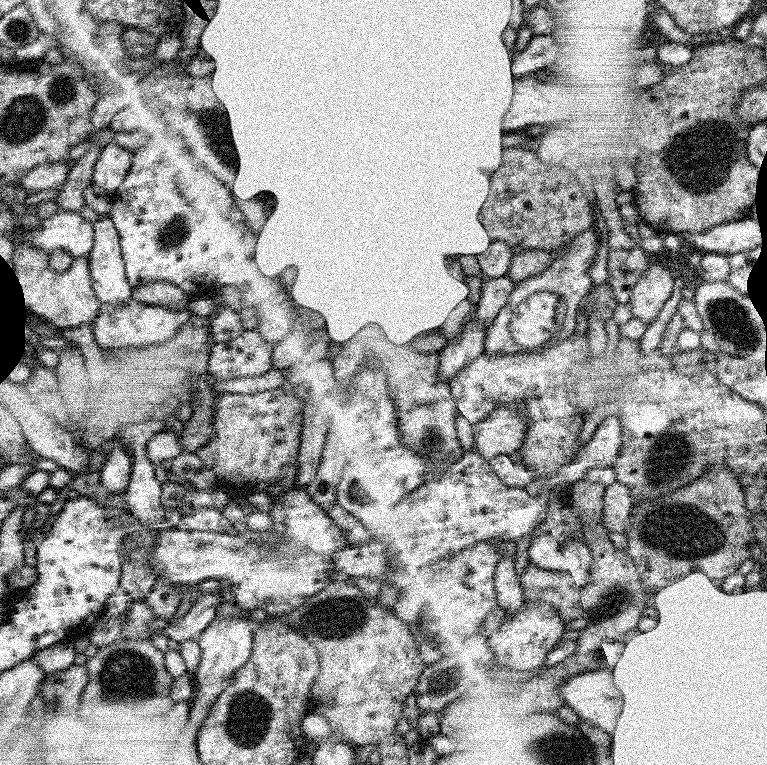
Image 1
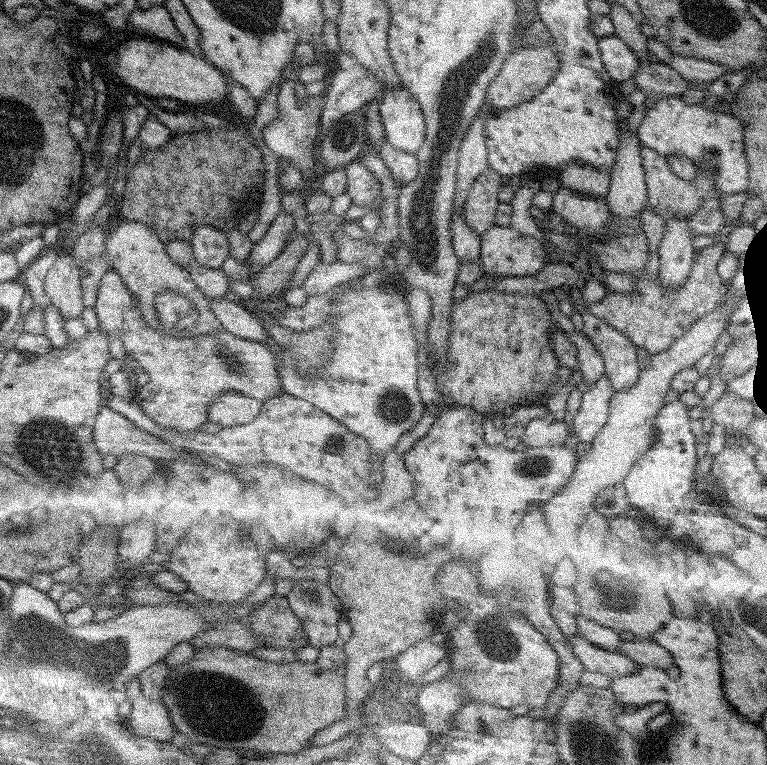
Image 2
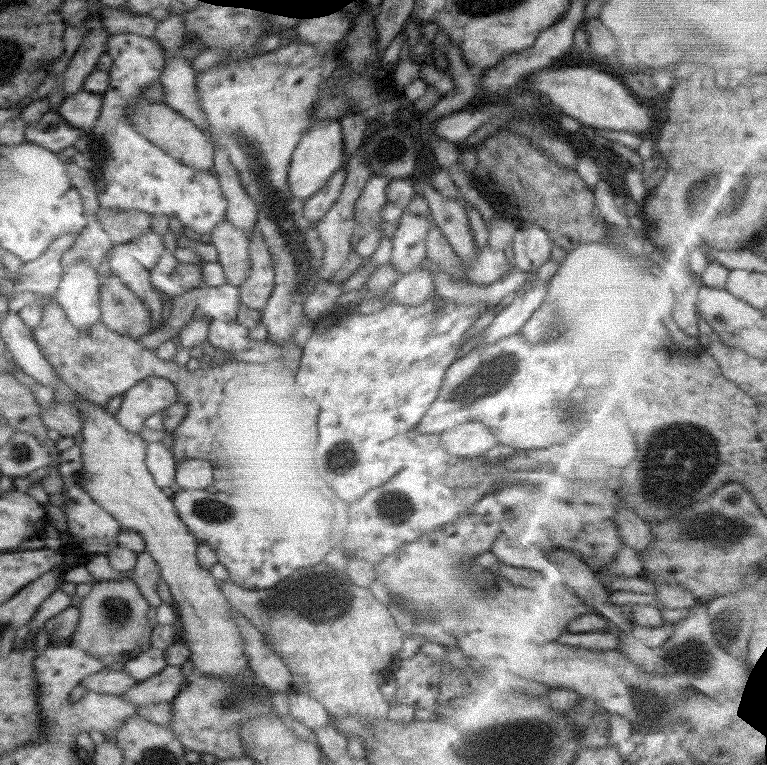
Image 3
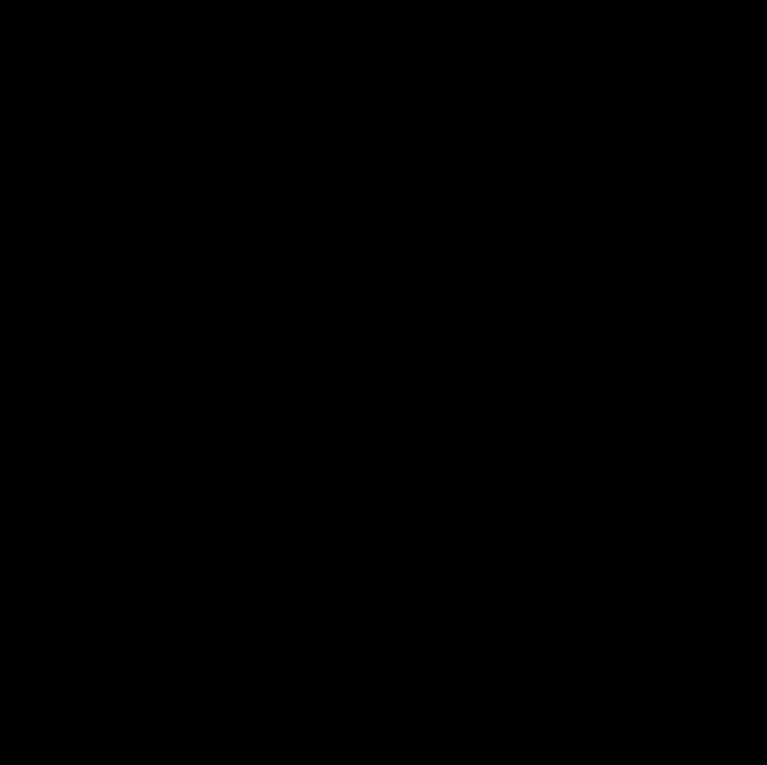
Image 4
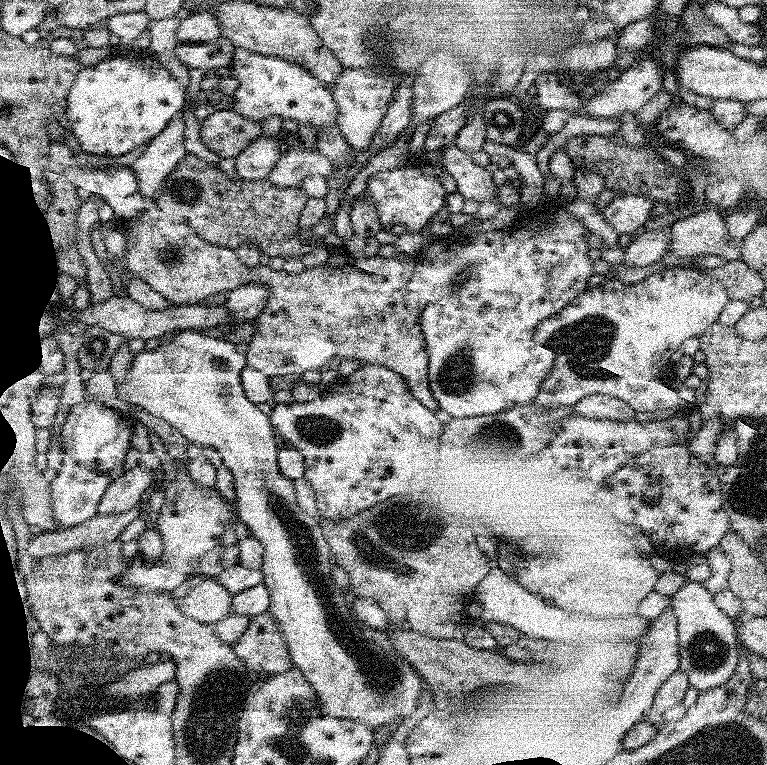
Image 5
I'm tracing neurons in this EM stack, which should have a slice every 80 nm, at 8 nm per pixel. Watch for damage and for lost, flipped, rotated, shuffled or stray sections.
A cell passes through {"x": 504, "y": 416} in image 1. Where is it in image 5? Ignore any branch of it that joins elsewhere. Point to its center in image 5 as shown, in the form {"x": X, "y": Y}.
{"x": 595, "y": 406}

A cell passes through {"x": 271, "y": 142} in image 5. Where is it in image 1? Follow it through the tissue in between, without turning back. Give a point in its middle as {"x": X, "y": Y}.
{"x": 136, "y": 326}

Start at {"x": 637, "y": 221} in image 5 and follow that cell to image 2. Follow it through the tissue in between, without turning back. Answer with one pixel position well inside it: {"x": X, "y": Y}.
{"x": 210, "y": 247}

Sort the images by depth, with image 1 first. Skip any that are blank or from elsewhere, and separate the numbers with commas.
1, 2, 3, 5

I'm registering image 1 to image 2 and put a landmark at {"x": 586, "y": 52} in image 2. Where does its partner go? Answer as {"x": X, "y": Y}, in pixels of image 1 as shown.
{"x": 139, "y": 165}

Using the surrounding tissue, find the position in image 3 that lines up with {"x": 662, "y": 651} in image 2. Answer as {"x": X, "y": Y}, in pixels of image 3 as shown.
{"x": 83, "y": 680}

